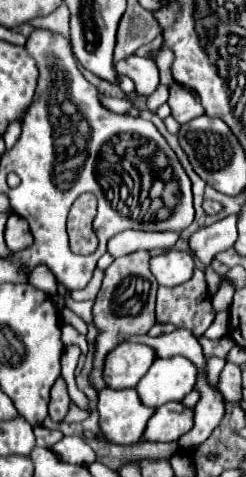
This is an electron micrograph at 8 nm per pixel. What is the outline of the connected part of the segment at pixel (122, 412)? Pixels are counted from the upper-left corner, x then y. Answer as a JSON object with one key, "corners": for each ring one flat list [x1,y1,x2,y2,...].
{"corners":[[102,389,98,393,100,429,108,443,132,445,136,443,154,409,140,403,136,389]]}

